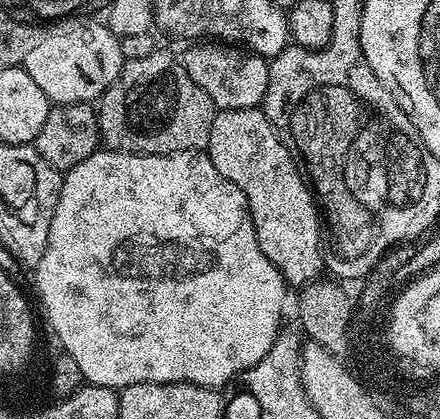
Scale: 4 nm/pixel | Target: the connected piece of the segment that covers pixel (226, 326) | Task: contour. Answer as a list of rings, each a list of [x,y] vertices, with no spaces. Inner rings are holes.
[[[98,150],[87,158],[83,158],[83,162],[79,162],[79,166],[68,169],[61,177],[61,193],[59,194],[59,202],[55,206],[55,218],[51,218],[51,234],[47,234],[47,246],[43,250],[43,258],[39,258],[35,275],[37,275],[37,296],[41,299],[41,308],[45,311],[45,320],[49,323],[50,330],[57,335],[57,340],[61,343],[60,351],[75,358],[76,365],[81,369],[85,382],[98,384],[104,388],[120,390],[136,384],[198,384],[200,388],[224,389],[241,372],[253,368],[268,354],[277,333],[283,328],[281,311],[285,308],[285,291],[287,291],[285,279],[281,277],[280,270],[269,261],[267,254],[263,254],[263,250],[259,250],[259,242],[255,238],[255,230],[253,229],[253,220],[249,217],[249,203],[243,190],[239,190],[239,186],[235,186],[235,182],[227,182],[227,178],[223,178],[223,174],[219,174],[219,170],[215,170],[208,151],[205,150],[200,152],[183,150],[182,152],[172,152],[166,156],[143,156],[136,152]]]

